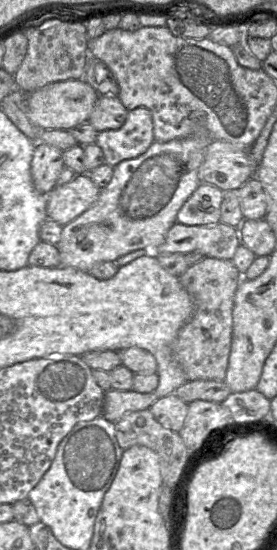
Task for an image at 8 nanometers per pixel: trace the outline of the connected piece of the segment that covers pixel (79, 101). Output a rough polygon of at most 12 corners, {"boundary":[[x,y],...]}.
{"boundary":[[83,78],[26,94],[40,129],[88,122],[98,92]]}

